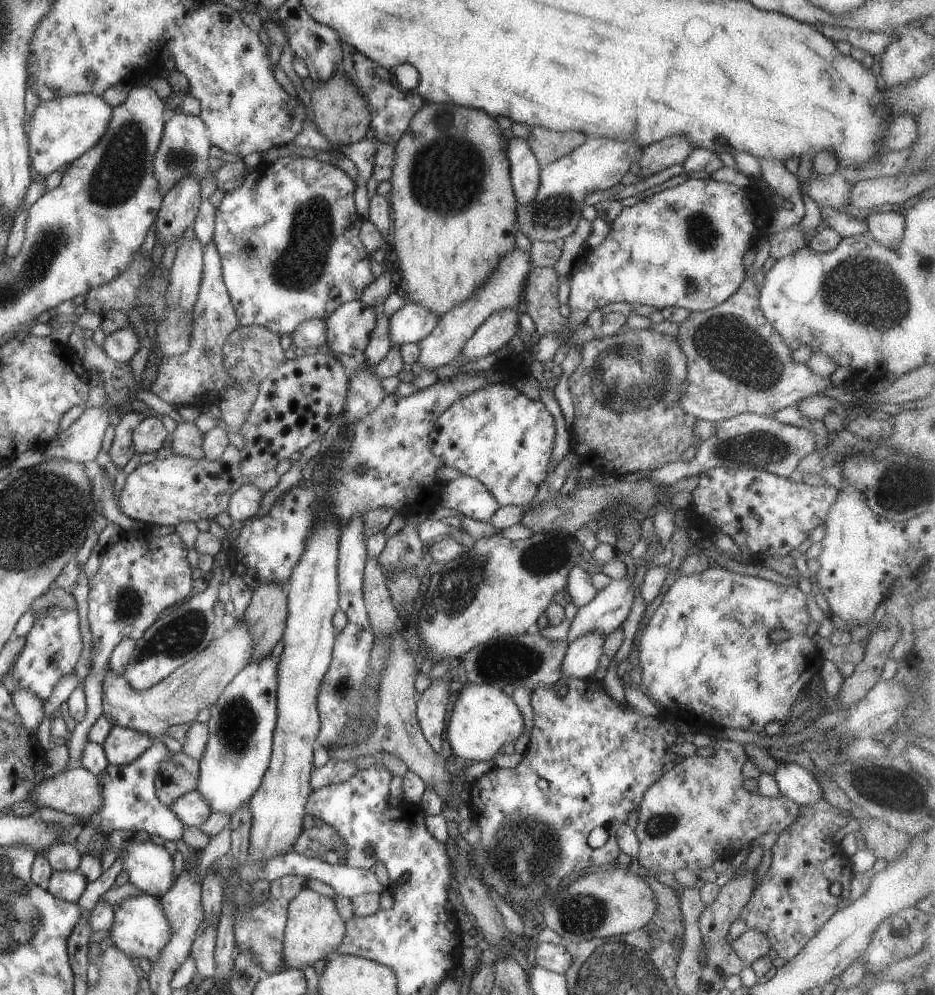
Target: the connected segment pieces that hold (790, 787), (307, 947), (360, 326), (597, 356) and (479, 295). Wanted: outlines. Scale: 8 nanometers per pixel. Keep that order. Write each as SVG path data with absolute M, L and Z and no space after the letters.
M778 763L773 778L779 794L798 804L813 804L821 800L822 792L812 773L796 763Z
M303 887L287 904L286 922L281 942L281 958L287 969L305 970L314 962L335 952L346 935L346 923L339 916L335 902L330 897Z
M360 299L341 304L324 320L329 351L361 357L375 328L375 310Z
M624 328L614 335L585 341L577 348L581 352L581 361L569 374L567 386L573 406L569 448L577 456L580 466L618 479L631 472L651 472L662 465L671 465L680 460L679 456L687 448L697 448L701 444L693 433L697 418L685 414L677 404L687 372L685 356L674 337L653 332L649 328Z
M515 247L509 250L497 264L497 268L485 278L485 282L475 288L471 292L471 296L467 300L463 300L459 304L455 304L451 310L440 316L433 330L418 342L419 356L417 363L420 368L425 370L433 370L445 364L451 364L461 352L461 348L465 346L468 338L471 338L475 328L493 312L503 310L503 308L517 308L519 302L519 294L525 285L525 278L531 269L529 264L529 253L521 252Z

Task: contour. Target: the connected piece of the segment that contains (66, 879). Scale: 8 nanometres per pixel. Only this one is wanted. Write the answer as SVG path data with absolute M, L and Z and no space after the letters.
M77 869L65 870L65 872L53 871L43 888L59 900L75 903L75 900L83 892L85 884L87 881Z

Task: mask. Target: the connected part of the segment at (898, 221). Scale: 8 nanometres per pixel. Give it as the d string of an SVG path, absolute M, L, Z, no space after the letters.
M903 211L872 212L866 225L876 243L885 248L895 248L905 228Z

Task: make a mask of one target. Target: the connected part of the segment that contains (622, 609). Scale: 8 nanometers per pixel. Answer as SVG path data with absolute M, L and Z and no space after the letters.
M629 574L621 580L611 579L585 606L577 609L565 642L569 644L591 632L599 632L605 639L627 618L635 590L635 580Z

